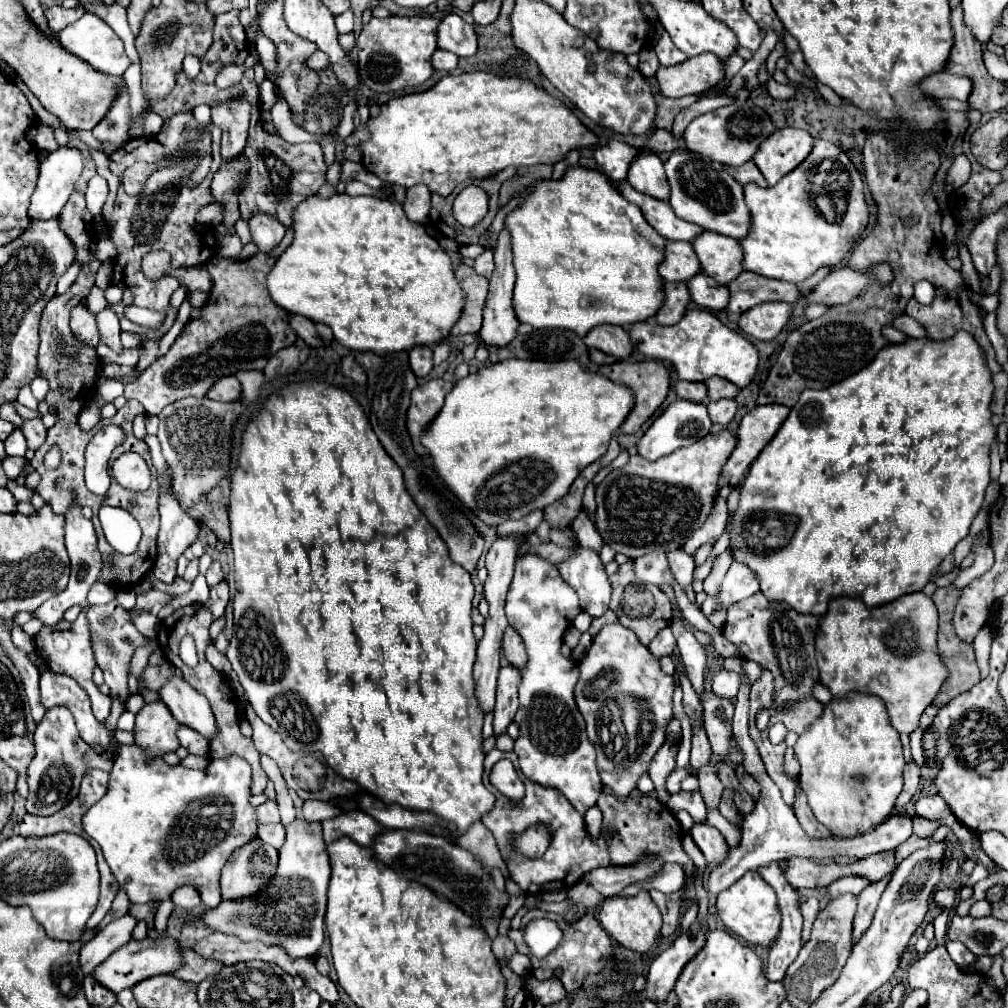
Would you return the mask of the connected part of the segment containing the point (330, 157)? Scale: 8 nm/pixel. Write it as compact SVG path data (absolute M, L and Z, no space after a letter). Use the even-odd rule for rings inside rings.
M331 131L323 141L321 141L321 149L323 149L323 159L327 165L331 165L335 161L335 141L333 141L335 131Z

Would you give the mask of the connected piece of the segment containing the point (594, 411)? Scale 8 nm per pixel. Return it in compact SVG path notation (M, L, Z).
M505 359L497 365L489 365L489 367L481 367L477 373L467 375L465 379L457 381L453 391L447 395L445 405L441 409L441 413L433 419L435 423L429 425L429 431L425 431L425 435L421 437L423 445L427 447L435 471L441 475L441 479L445 481L445 485L479 517L483 519L487 525L499 525L507 519L521 519L525 515L529 515L535 509L545 509L547 505L555 503L555 499L561 499L573 479L593 461L597 461L609 447L609 439L613 437L613 433L621 427L621 423L627 419L627 415L631 413L631 407L635 405L635 395L627 385L619 385L613 383L611 379L607 379L605 375L601 375L599 371L587 371L579 365L579 361L535 361L535 359Z

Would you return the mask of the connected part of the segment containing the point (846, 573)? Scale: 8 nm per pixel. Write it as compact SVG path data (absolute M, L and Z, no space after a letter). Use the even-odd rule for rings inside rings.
M959 331L949 341L909 339L901 345L883 347L873 363L869 363L863 371L847 377L843 383L831 385L825 391L803 391L777 435L751 463L747 479L743 481L739 505L729 525L729 549L733 551L733 559L747 563L747 567L755 571L761 591L767 599L785 601L803 615L825 615L829 601L835 597L859 597L871 609L891 603L905 593L921 591L941 561L963 537L967 537L971 521L981 509L983 495L989 485L989 449L995 439L995 427L991 425L989 411L991 399L991 371L985 365L983 351L965 331Z

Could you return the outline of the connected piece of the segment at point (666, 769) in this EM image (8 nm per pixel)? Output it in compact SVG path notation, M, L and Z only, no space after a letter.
M679 741L675 743L665 743L657 753L655 759L651 761L649 767L649 777L653 781L655 790L658 794L658 800L666 804L670 798L670 793L666 788L666 779L675 769L675 757L677 757L677 749L679 749Z

